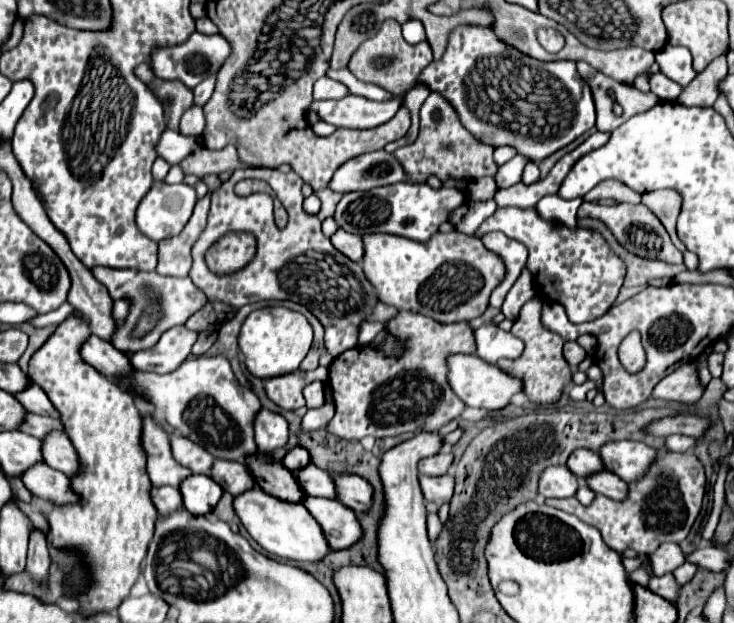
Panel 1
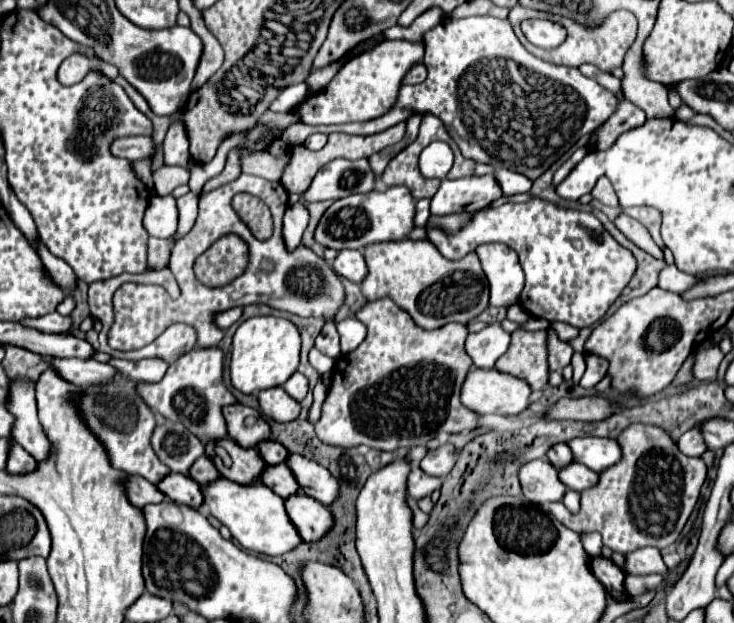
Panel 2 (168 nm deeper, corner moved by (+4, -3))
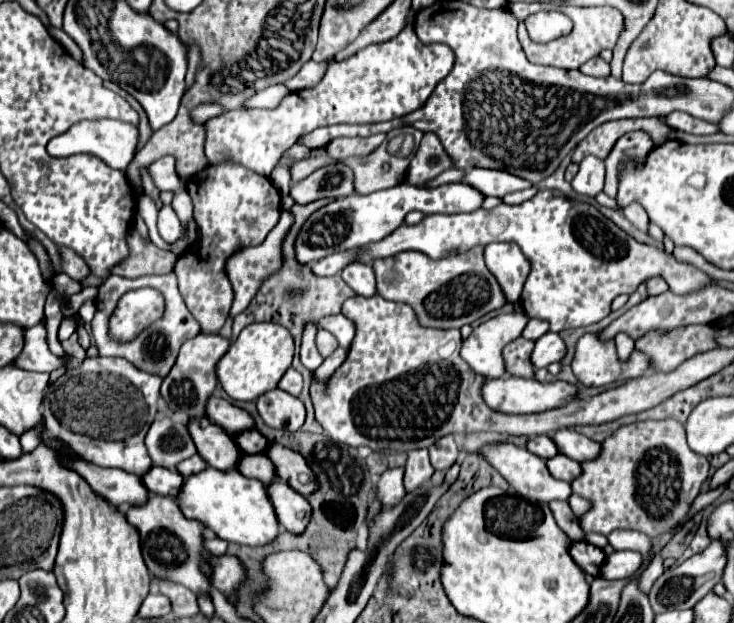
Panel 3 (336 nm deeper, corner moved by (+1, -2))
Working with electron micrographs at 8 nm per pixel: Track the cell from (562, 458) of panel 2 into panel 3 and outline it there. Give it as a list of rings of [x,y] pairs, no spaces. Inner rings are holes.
[[[535,436],[535,438],[529,438],[527,440],[527,450],[543,460],[549,460],[557,454],[557,448],[553,444],[553,440],[549,436]]]

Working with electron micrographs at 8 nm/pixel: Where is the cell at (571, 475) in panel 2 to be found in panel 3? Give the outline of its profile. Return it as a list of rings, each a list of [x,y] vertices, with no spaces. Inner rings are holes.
[[[557,454],[555,458],[549,458],[547,460],[547,468],[559,480],[571,482],[571,480],[575,480],[579,476],[579,462],[571,460],[571,458],[563,456],[563,454]]]

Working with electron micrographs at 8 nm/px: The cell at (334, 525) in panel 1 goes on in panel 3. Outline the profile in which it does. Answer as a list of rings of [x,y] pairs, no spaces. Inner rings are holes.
[[[275,478],[267,486],[267,498],[271,500],[271,504],[275,508],[275,516],[277,516],[279,524],[285,530],[291,530],[293,534],[301,534],[303,526],[307,526],[307,518],[311,518],[311,506],[305,500],[305,496],[295,494],[295,490],[291,490],[291,486],[287,486],[285,482],[279,482],[279,478]]]

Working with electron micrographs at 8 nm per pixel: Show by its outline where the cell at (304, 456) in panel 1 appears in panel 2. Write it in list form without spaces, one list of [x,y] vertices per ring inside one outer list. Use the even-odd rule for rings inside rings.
[[[264,441],[258,445],[260,449],[260,455],[264,455],[264,461],[268,465],[280,465],[280,463],[286,463],[288,459],[288,449],[282,447],[278,441]]]

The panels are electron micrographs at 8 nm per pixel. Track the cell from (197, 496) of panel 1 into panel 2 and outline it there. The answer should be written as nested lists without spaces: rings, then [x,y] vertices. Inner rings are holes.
[[[170,473],[166,479],[160,481],[158,487],[174,503],[182,503],[182,505],[188,505],[194,509],[200,509],[200,505],[204,503],[204,495],[202,495],[200,485],[194,479],[190,479],[188,475]]]

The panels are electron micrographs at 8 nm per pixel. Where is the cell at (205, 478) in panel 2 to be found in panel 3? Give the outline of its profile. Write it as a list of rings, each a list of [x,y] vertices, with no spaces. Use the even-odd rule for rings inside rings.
[[[195,454],[195,456],[187,458],[187,460],[183,460],[183,462],[177,466],[177,472],[179,472],[183,478],[187,478],[187,476],[191,476],[191,474],[197,474],[197,472],[205,470],[205,468],[207,468],[207,464],[203,462],[203,458],[199,458],[199,456]]]

